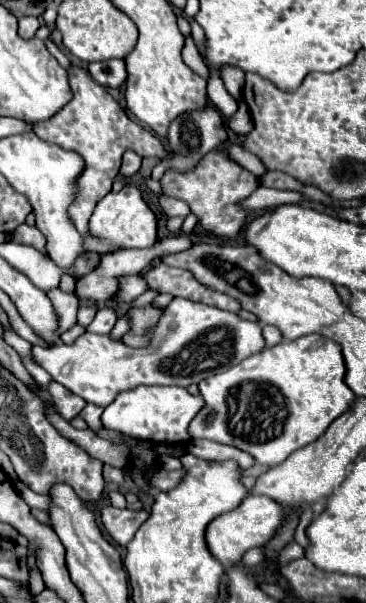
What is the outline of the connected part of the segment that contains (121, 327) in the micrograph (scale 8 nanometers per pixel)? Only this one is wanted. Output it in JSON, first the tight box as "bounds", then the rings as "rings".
{"bounds":[111,315,130,339],"rings":[[[127,315],[122,316],[119,318],[111,331],[111,336],[113,338],[121,339],[128,331],[130,330],[130,322]]]}

